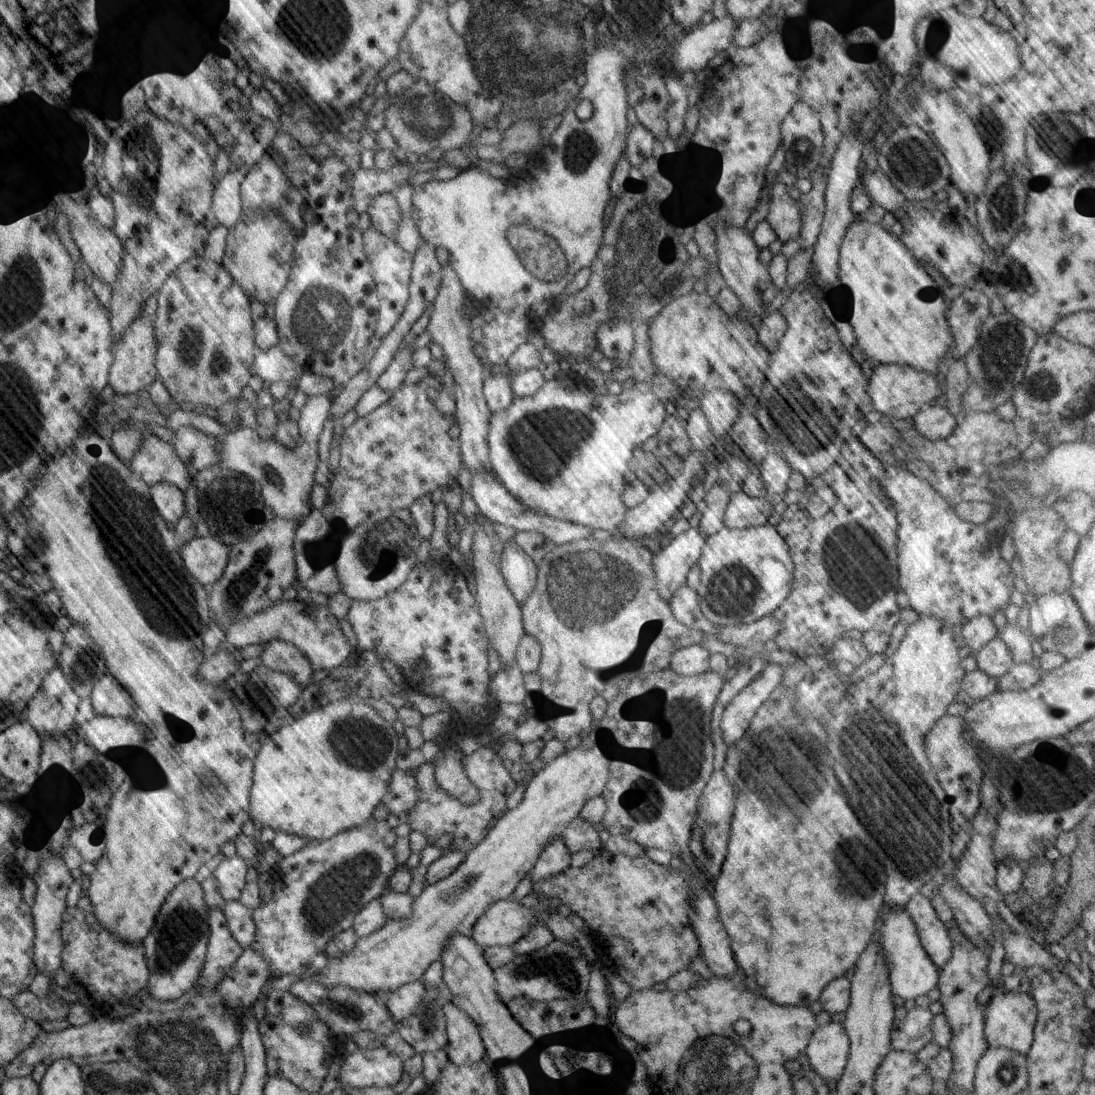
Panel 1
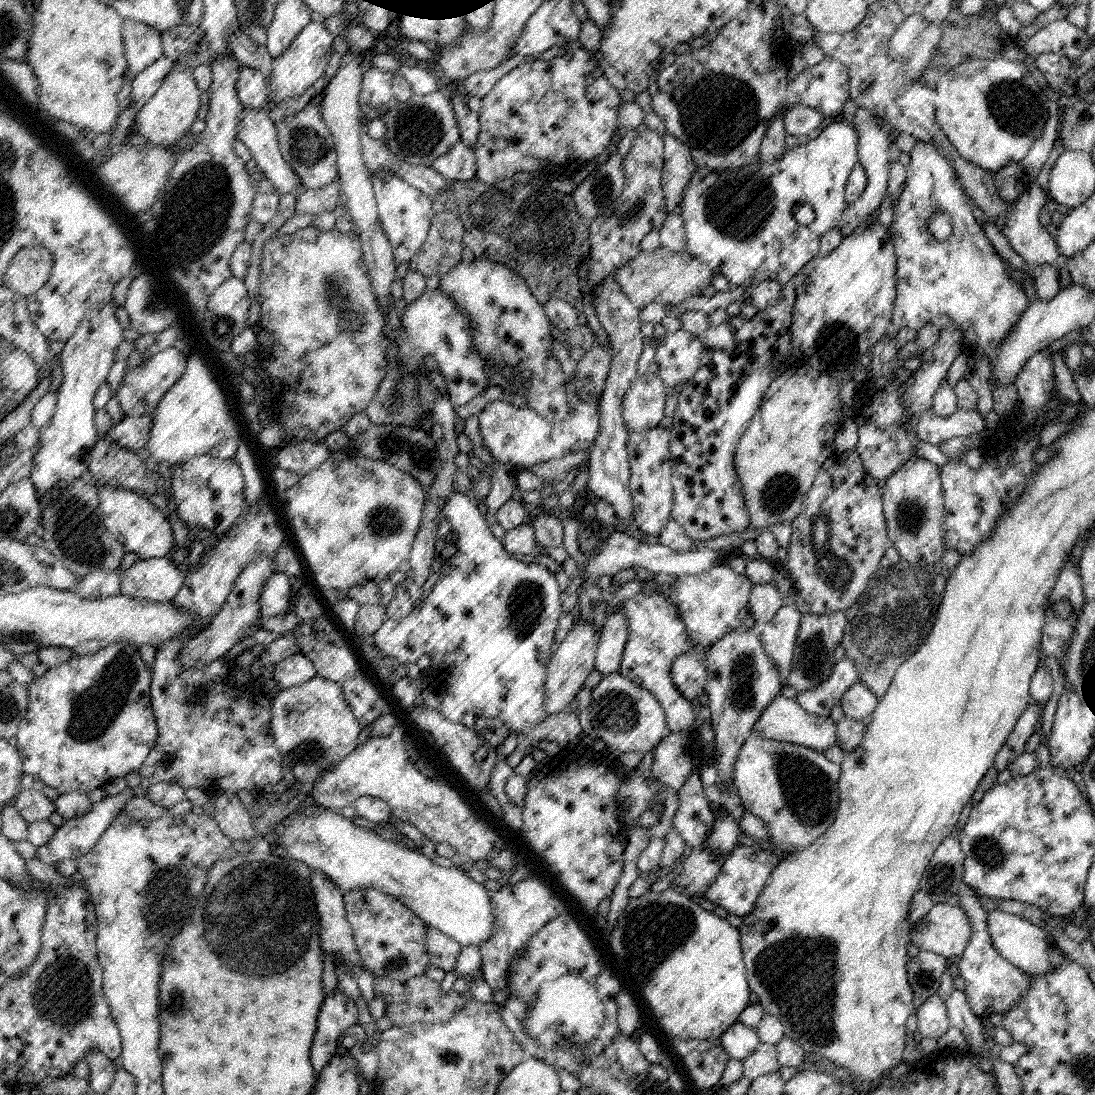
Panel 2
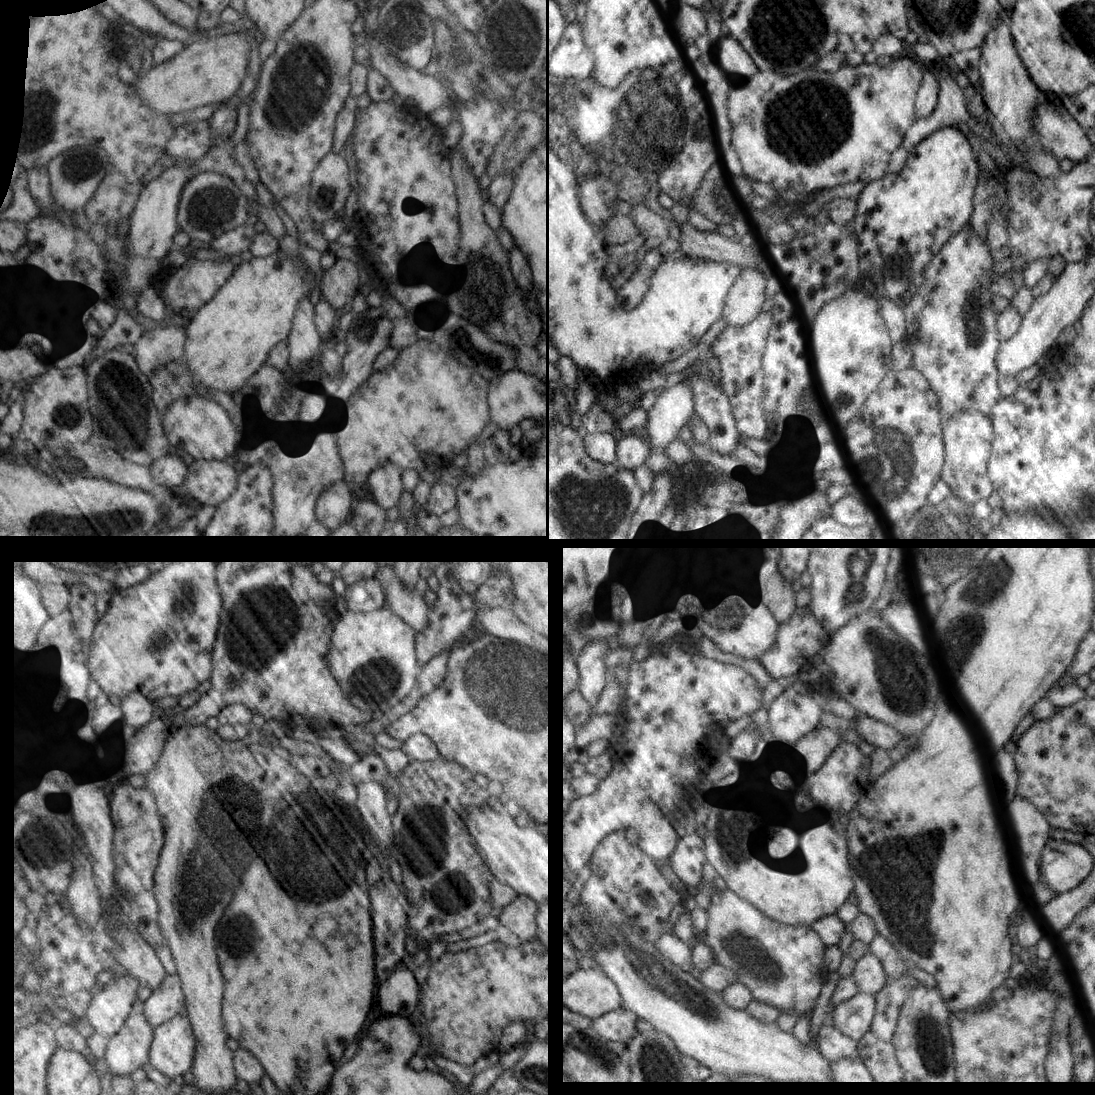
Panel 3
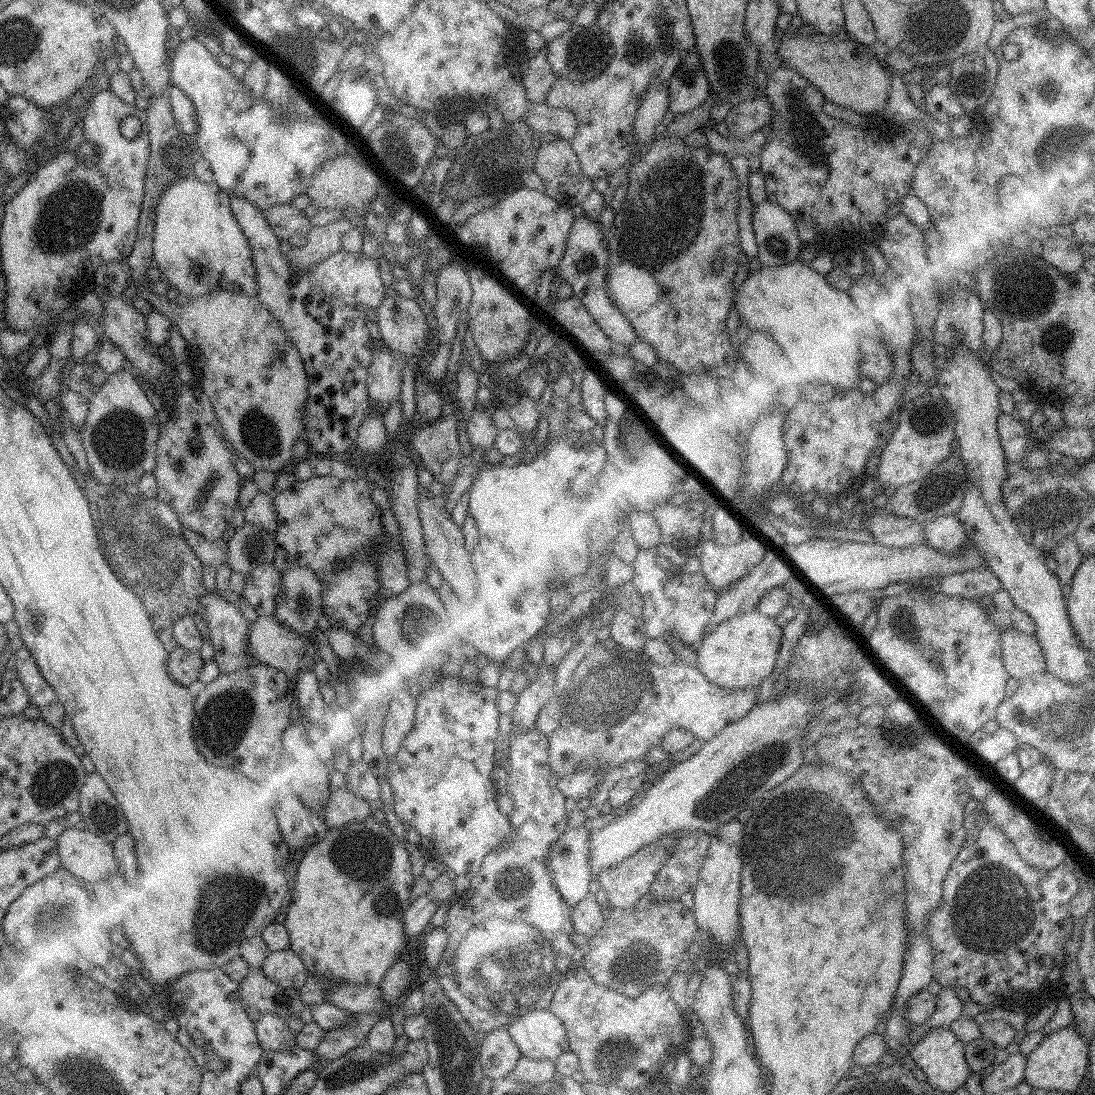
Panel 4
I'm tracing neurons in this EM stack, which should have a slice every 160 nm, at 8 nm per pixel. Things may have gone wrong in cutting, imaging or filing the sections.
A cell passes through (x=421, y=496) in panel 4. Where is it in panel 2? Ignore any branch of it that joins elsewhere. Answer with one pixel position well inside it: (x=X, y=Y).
(x=575, y=659)

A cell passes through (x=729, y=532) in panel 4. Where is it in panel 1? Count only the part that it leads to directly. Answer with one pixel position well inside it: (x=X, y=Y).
(x=720, y=410)

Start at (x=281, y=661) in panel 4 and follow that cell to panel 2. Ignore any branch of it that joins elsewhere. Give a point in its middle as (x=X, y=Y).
(x=784, y=721)

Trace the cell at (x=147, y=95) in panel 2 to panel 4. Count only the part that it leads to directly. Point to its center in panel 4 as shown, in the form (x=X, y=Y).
(x=856, y=23)

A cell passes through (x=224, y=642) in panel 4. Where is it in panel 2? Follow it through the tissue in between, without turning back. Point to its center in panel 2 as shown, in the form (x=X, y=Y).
(x=819, y=701)

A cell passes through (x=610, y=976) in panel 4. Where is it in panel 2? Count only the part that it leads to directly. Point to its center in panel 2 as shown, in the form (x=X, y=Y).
(x=419, y=1001)

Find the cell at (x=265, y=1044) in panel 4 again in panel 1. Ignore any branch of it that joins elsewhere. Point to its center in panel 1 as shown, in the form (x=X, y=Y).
(x=231, y=876)

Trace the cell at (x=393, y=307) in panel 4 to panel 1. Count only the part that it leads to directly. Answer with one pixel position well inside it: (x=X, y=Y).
(x=386, y=216)

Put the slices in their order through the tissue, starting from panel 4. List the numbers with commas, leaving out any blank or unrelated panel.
4, 2, 3, 1

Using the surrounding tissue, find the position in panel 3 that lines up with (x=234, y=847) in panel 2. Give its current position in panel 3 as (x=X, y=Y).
(x=293, y=782)

